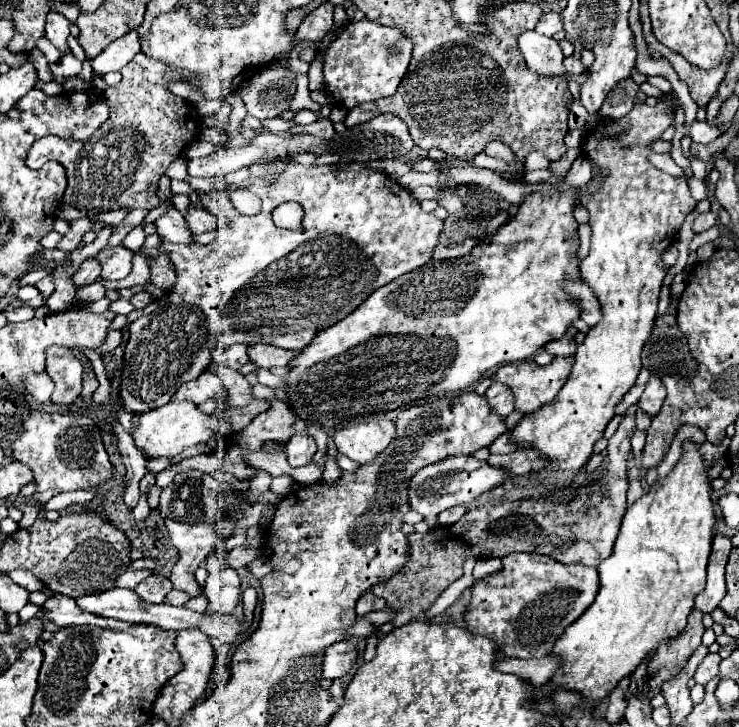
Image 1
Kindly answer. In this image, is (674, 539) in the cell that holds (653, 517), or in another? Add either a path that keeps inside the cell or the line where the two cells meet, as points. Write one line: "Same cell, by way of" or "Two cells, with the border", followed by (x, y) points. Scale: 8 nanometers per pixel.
Same cell, by way of (669, 533)

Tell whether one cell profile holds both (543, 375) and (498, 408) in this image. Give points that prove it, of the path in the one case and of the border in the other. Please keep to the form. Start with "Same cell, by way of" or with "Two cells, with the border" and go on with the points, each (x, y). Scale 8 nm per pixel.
Two cells, with the border (492, 382), (504, 384), (507, 388), (509, 388), (510, 393), (513, 395), (514, 398), (514, 410)

